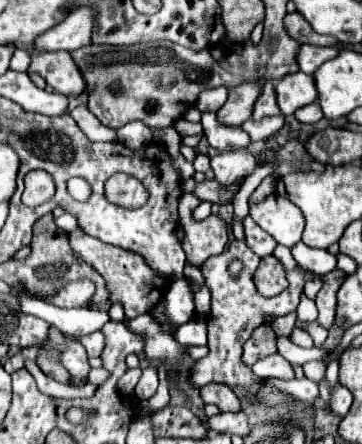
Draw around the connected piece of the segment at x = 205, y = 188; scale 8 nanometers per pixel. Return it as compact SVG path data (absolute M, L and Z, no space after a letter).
M202 181L196 185L196 189L192 191L200 201L210 201L210 203L226 203L234 197L236 193L236 187L230 187L230 189L224 189L220 187L220 183L216 181Z

